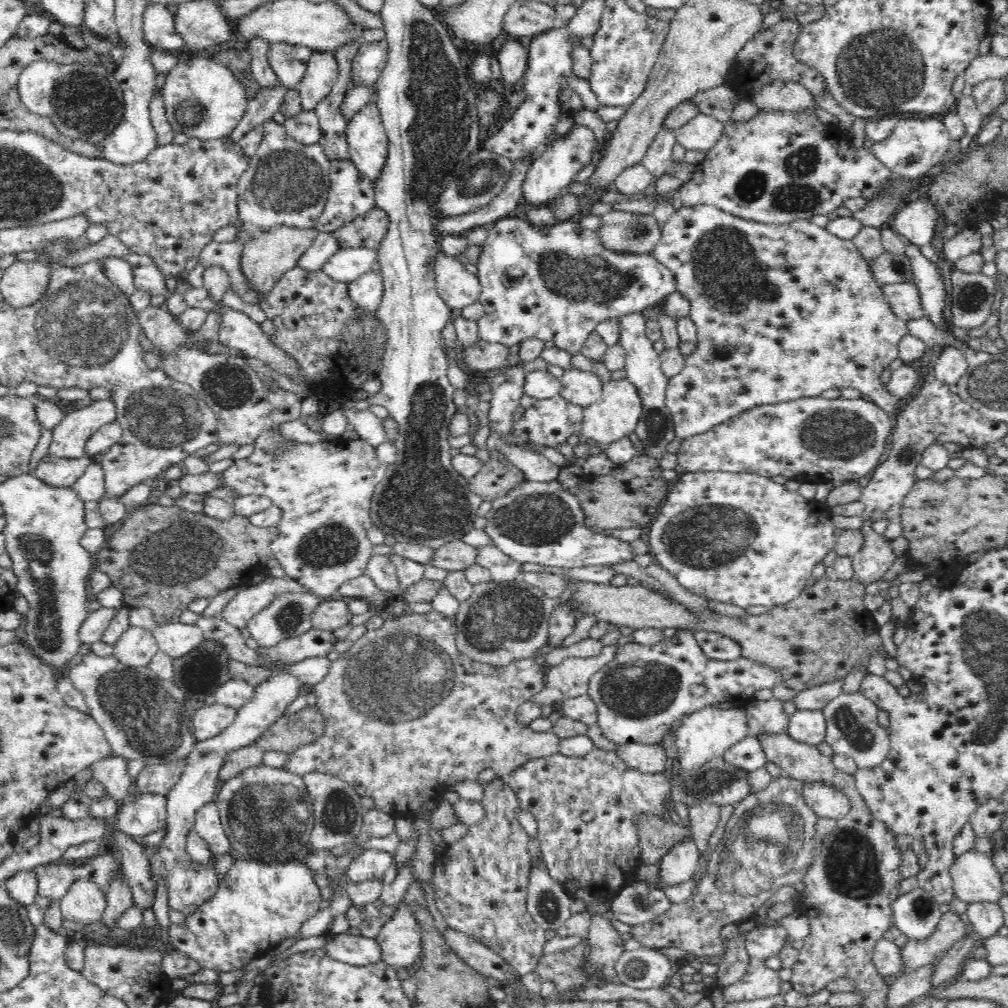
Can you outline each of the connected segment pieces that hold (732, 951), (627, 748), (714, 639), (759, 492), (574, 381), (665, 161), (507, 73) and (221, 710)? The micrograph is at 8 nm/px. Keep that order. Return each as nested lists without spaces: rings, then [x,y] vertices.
[[[740,932],[733,942],[724,941],[726,953],[717,970],[719,989],[737,984],[747,974],[750,962],[747,955],[747,935]]]
[[[618,745],[615,751],[625,764],[642,773],[656,774],[664,770],[667,755],[662,745]]]
[[[697,630],[694,636],[700,643],[702,651],[707,657],[716,660],[728,661],[742,657],[742,649],[738,641],[718,632]]]
[[[686,472],[681,474],[670,485],[668,497],[662,499],[660,510],[650,524],[650,534],[648,540],[650,543],[649,554],[656,556],[656,560],[673,574],[678,582],[694,595],[704,597],[716,602],[733,604],[742,609],[748,609],[754,606],[764,606],[769,610],[774,607],[789,604],[792,600],[801,596],[802,590],[806,588],[806,582],[810,580],[812,570],[824,560],[828,552],[835,549],[837,538],[834,536],[835,527],[832,524],[831,508],[827,502],[818,502],[816,500],[807,500],[798,492],[788,492],[782,484],[772,482],[771,478],[759,476],[754,473],[732,473],[732,472]]]
[[[570,368],[560,379],[560,395],[570,404],[587,407],[601,399],[604,384],[593,372]]]
[[[663,129],[652,141],[646,156],[641,160],[641,163],[656,179],[668,172],[670,162],[672,162],[672,150],[676,142],[675,132]]]
[[[508,38],[498,52],[502,83],[511,87],[515,82],[518,82],[526,73],[528,58],[529,54],[520,40]]]
[[[217,702],[199,708],[191,719],[191,730],[196,741],[209,740],[218,736],[232,724],[238,709]]]

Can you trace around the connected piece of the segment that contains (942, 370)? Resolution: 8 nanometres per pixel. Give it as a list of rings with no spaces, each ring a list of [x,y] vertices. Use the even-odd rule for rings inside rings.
[[[948,346],[934,365],[935,379],[955,389],[960,378],[968,372],[968,361],[962,350]]]

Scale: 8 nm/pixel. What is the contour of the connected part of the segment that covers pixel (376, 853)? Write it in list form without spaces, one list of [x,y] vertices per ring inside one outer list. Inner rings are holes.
[[[363,849],[347,868],[349,884],[360,884],[366,880],[382,880],[384,872],[392,864],[393,854],[376,849]]]

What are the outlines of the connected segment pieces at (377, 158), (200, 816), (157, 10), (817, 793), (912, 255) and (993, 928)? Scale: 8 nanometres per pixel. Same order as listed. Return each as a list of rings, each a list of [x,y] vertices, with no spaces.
[[[376,100],[356,113],[347,127],[349,159],[374,183],[386,164],[389,139]]]
[[[215,801],[204,804],[194,818],[193,829],[206,841],[215,857],[232,852],[229,838],[221,823],[221,815]]]
[[[149,2],[143,15],[143,34],[151,48],[171,51],[182,49],[186,41],[176,32],[174,14],[163,4]]]
[[[822,781],[805,783],[802,795],[808,807],[822,818],[838,820],[851,808],[850,799],[842,789]]]
[[[913,243],[906,246],[905,255],[912,264],[912,281],[919,288],[925,316],[932,321],[936,328],[942,328],[944,326],[946,286],[940,268],[922,255],[919,247]]]
[[[993,902],[968,903],[966,913],[969,922],[973,926],[973,930],[975,930],[983,940],[996,936],[998,930],[1005,925],[1001,906]]]

